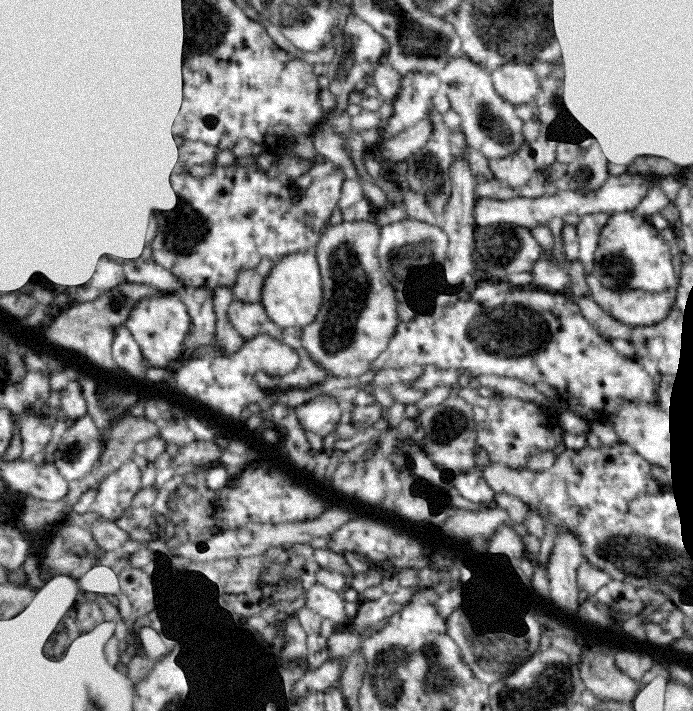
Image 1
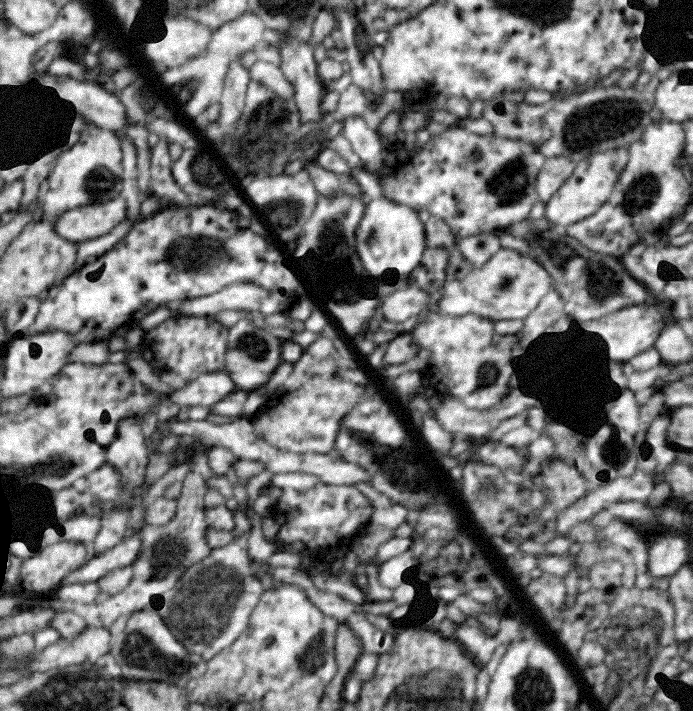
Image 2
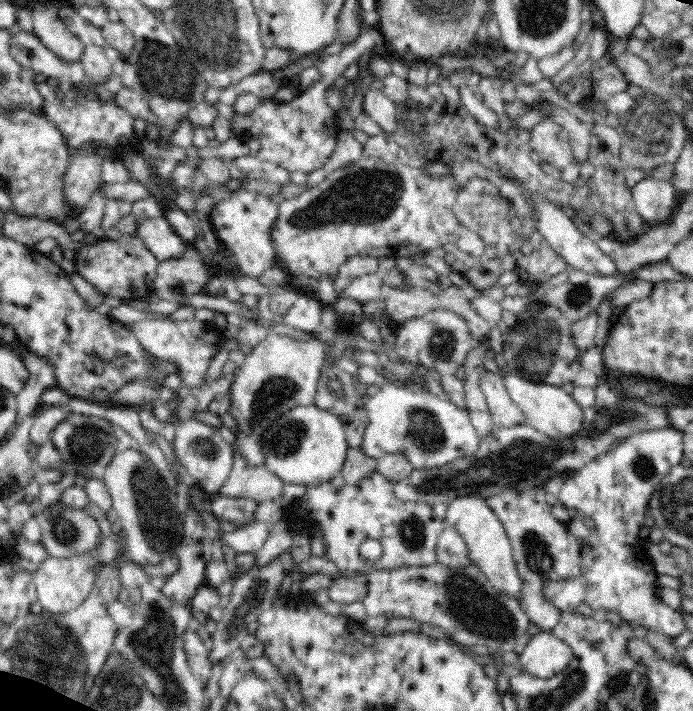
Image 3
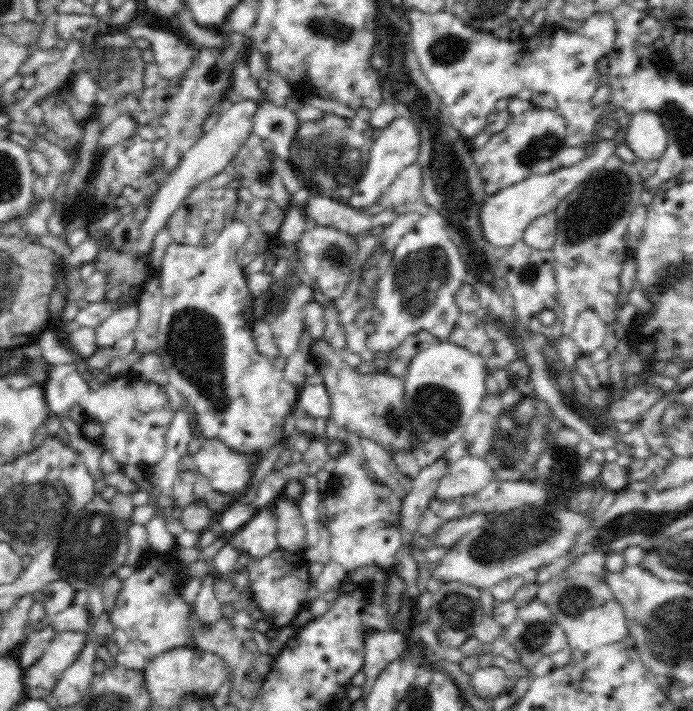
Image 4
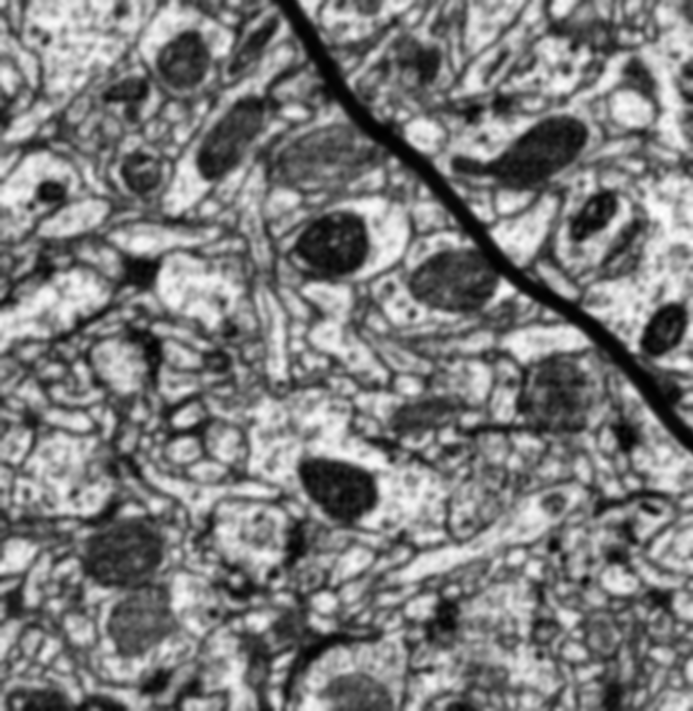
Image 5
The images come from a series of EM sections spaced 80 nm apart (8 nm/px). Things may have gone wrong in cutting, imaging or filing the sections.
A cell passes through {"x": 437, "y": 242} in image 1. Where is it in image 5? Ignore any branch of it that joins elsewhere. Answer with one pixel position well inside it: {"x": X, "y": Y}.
{"x": 282, "y": 199}

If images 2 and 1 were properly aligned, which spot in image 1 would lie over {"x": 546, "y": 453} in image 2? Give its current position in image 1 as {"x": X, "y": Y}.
{"x": 141, "y": 455}

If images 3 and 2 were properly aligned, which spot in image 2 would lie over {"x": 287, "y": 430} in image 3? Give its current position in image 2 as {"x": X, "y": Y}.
{"x": 364, "y": 251}

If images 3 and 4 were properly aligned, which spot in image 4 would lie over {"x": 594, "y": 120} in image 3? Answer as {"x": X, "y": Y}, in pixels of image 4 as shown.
{"x": 105, "y": 117}

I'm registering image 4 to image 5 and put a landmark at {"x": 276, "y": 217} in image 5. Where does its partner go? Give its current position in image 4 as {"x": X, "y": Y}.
{"x": 443, "y": 474}

